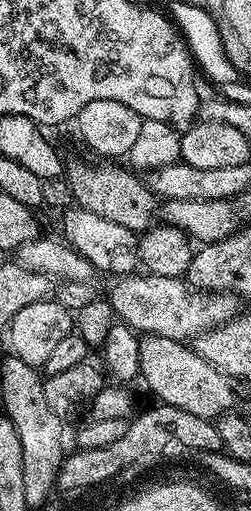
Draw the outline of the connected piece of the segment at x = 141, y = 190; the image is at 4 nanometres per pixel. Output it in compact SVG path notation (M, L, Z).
M76 159L67 164L66 178L73 194L75 206L90 209L90 213L98 213L98 217L106 217L106 221L115 221L118 225L126 225L126 229L143 233L157 222L158 199L148 188L147 182L128 170L125 166L104 165L108 167L87 167L82 160Z

